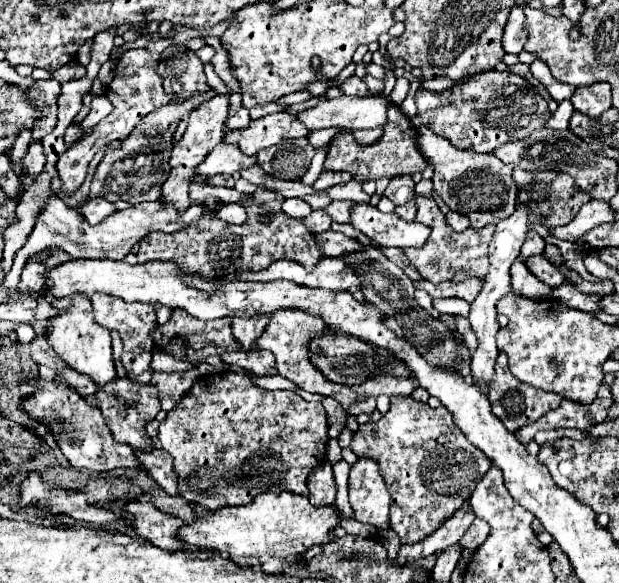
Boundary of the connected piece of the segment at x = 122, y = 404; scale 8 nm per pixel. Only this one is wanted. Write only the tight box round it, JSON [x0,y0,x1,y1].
[97,378,161,452]

